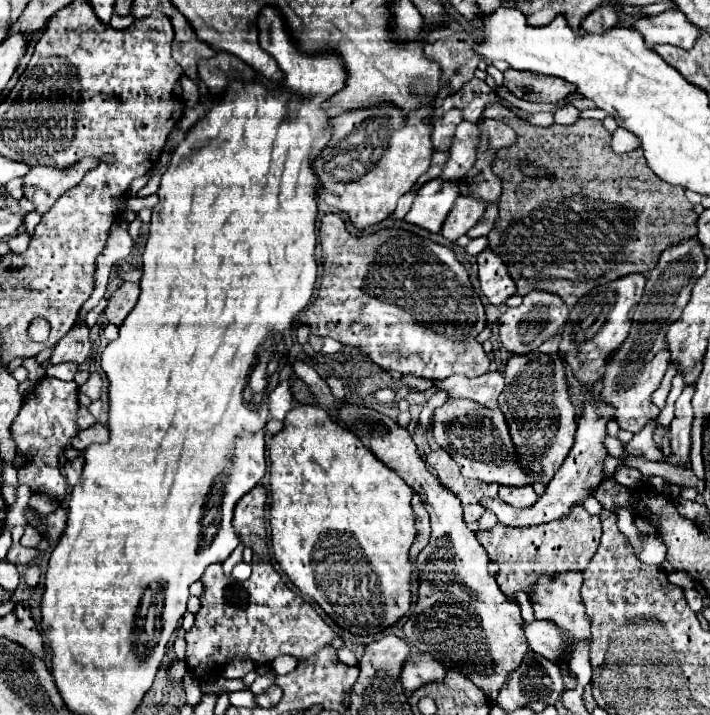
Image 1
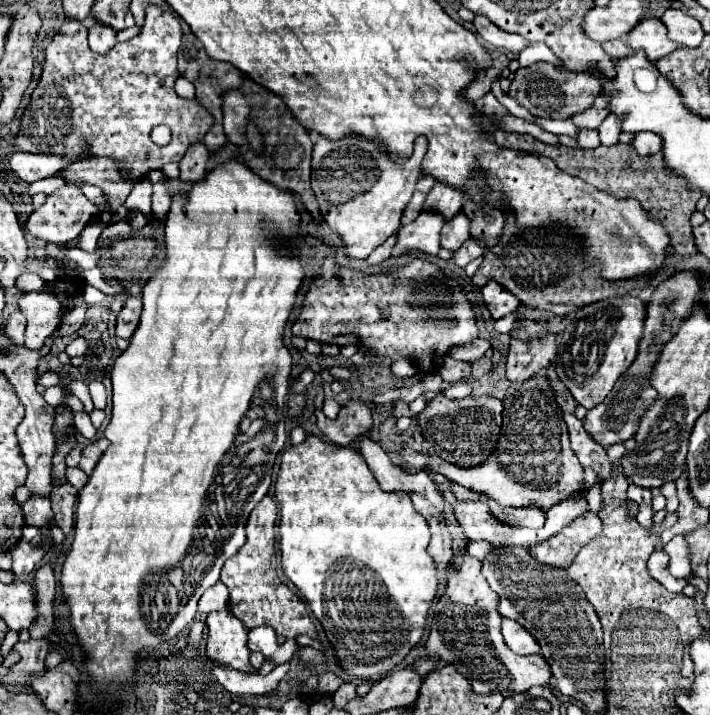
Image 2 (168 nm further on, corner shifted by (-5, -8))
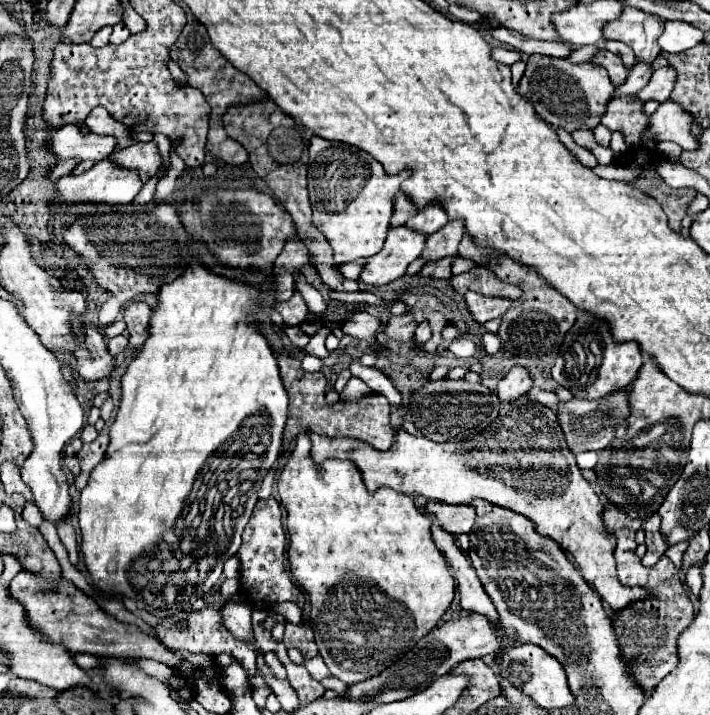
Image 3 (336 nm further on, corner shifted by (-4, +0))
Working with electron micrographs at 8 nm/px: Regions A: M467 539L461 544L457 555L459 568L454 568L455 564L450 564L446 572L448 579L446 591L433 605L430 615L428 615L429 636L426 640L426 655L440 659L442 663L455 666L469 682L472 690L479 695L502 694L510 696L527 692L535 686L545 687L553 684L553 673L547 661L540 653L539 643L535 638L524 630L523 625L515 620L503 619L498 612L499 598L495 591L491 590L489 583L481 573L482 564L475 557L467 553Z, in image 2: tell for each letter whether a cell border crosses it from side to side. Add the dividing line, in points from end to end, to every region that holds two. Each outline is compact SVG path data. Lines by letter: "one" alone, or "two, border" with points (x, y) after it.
A: two, border (504, 619), (500, 625), (500, 633), (502, 640), (511, 650), (522, 654), (539, 653)

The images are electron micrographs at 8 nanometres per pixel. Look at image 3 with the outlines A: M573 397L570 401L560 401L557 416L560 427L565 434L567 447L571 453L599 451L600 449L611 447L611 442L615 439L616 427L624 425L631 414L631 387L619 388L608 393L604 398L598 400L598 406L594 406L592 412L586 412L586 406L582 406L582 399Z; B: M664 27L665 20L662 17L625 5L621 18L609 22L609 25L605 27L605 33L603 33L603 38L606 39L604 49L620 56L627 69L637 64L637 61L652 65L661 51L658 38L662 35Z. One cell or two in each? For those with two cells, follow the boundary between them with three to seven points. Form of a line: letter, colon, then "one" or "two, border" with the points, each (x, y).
A: one
B: two, border (606, 39), (617, 39), (625, 43), (637, 60)

